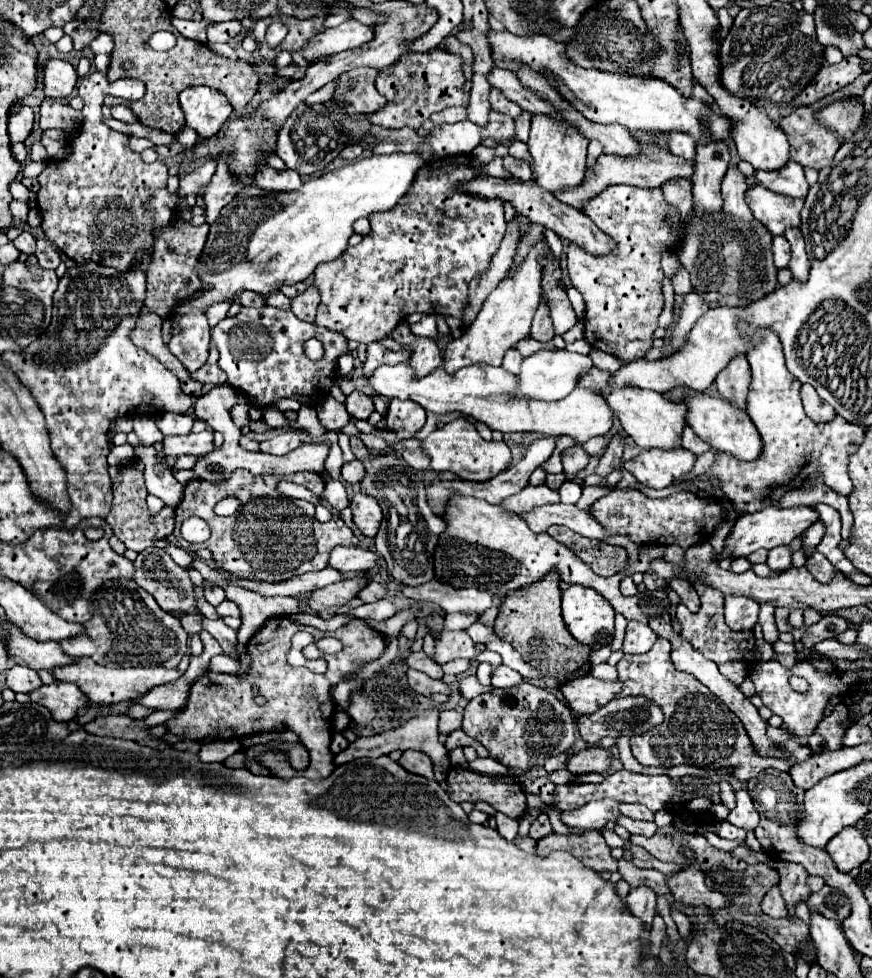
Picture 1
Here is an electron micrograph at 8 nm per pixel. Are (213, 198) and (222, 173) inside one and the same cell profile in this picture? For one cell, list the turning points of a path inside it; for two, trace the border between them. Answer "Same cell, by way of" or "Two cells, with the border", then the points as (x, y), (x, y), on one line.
Same cell, by way of (217, 185)

